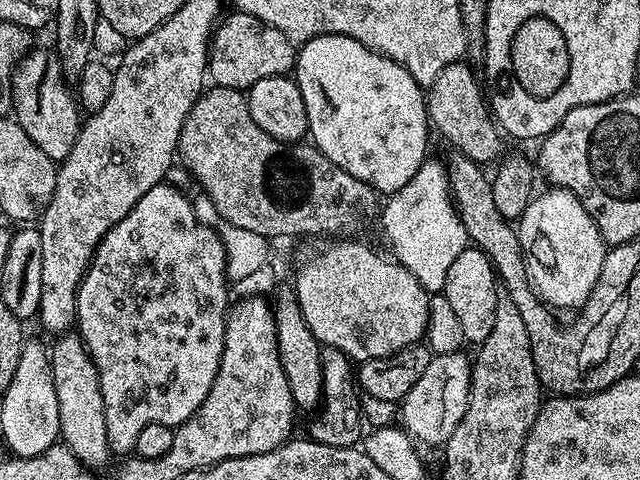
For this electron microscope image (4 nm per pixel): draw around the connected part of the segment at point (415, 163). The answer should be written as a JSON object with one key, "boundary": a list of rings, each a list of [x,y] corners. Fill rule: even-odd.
{"boundary":[[[322,34],[298,47],[293,77],[296,84],[301,88],[301,100],[305,100],[305,116],[307,117],[310,141],[326,158],[333,160],[333,164],[337,164],[337,168],[349,172],[349,176],[369,184],[380,195],[390,196],[396,194],[401,188],[405,188],[405,184],[409,184],[409,180],[413,180],[413,176],[417,176],[421,164],[428,161],[427,130],[429,131],[429,119],[425,90],[417,80],[413,80],[411,73],[401,64],[397,64],[391,58],[387,58],[375,50],[370,50],[365,44],[361,44],[349,36]]]}

